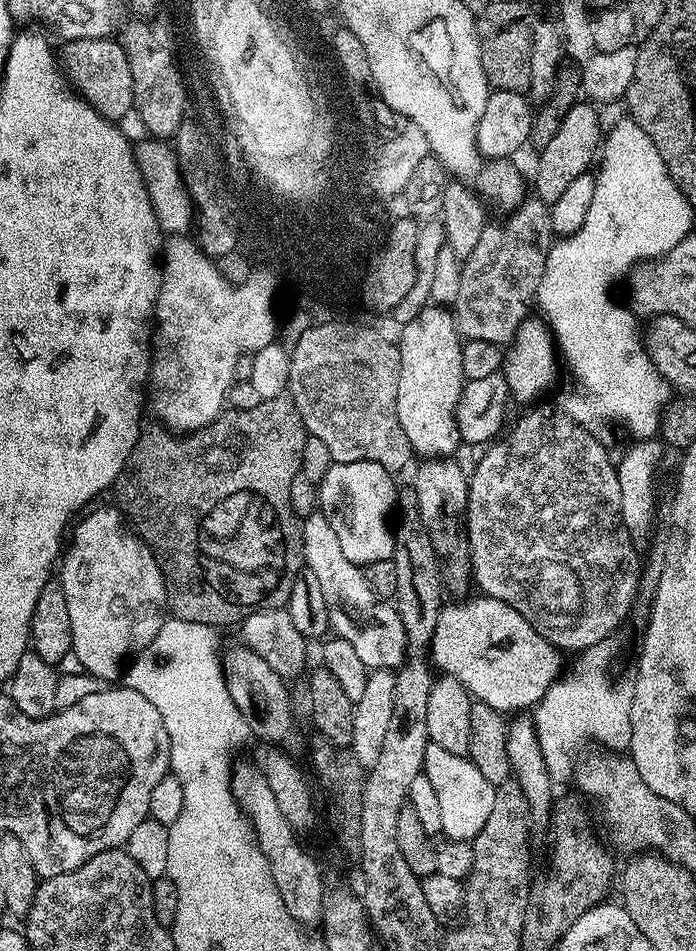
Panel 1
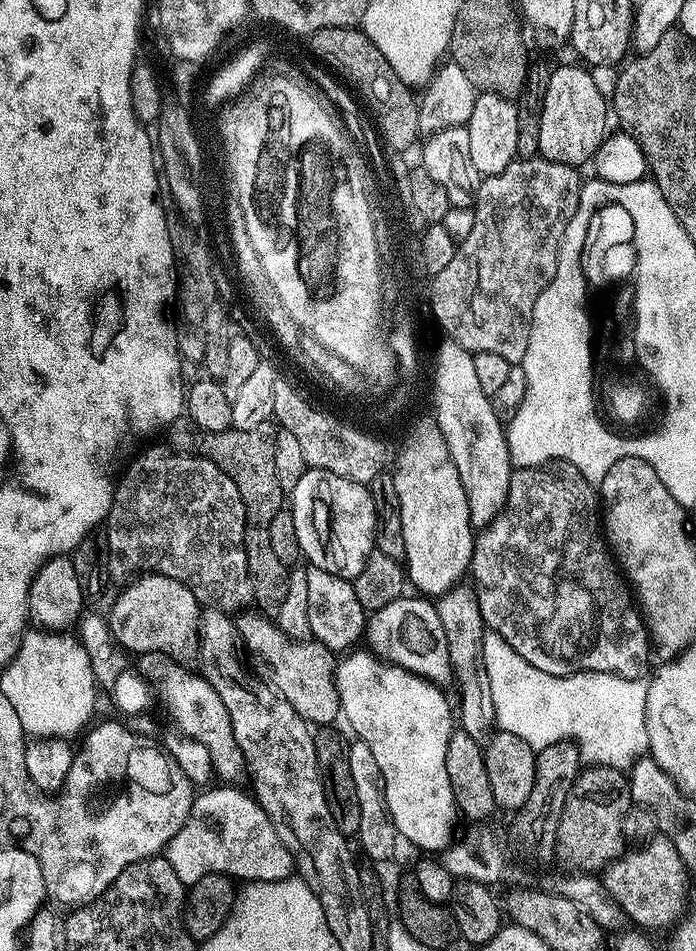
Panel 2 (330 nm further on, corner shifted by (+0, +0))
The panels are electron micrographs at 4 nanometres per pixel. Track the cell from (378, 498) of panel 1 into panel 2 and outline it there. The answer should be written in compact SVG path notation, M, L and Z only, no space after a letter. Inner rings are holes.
M309 468L307 472L302 474L302 479L298 482L298 486L294 486L294 490L290 493L290 508L292 504L292 528L296 531L296 540L300 543L300 548L304 551L304 556L309 565L313 568L321 568L330 574L338 574L338 578L346 578L355 581L358 574L362 574L362 566L366 566L368 557L372 555L376 546L376 515L374 514L374 498L372 497L372 489L367 484L359 484L350 478L342 478L338 474L334 474L330 470L322 470L321 468Z

